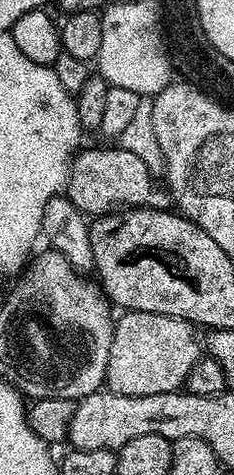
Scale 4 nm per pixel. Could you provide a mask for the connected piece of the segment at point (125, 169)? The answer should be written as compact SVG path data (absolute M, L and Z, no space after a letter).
M86 148L70 162L70 177L66 179L64 195L87 217L97 218L107 212L123 208L167 207L168 192L165 187L154 185L156 176L149 172L143 159L136 158L129 150L113 148Z

